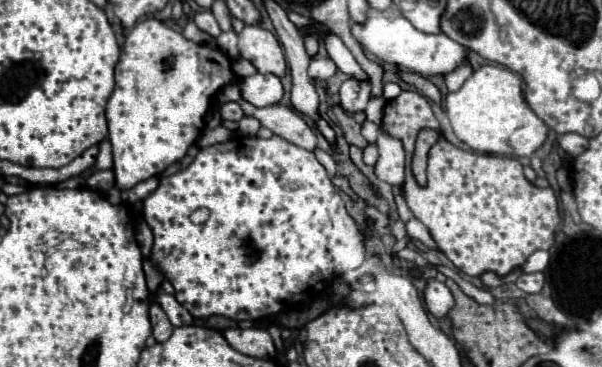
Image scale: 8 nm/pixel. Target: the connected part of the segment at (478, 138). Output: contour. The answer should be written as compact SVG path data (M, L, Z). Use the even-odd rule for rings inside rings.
M482 65L458 91L448 93L444 107L456 137L478 153L530 157L546 143L548 137L548 125L528 107L524 99L522 79L500 65Z

